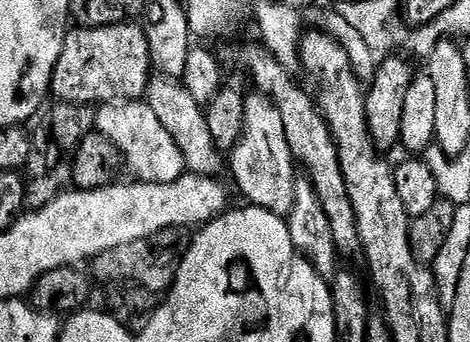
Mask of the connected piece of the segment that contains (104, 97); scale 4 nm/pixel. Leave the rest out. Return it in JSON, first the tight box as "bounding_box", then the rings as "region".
{"bounding_box":[51,20,154,104],"region":[[[129,20],[102,28],[72,28],[54,68],[51,93],[65,104],[107,104],[143,99],[154,74],[148,32]]]}

